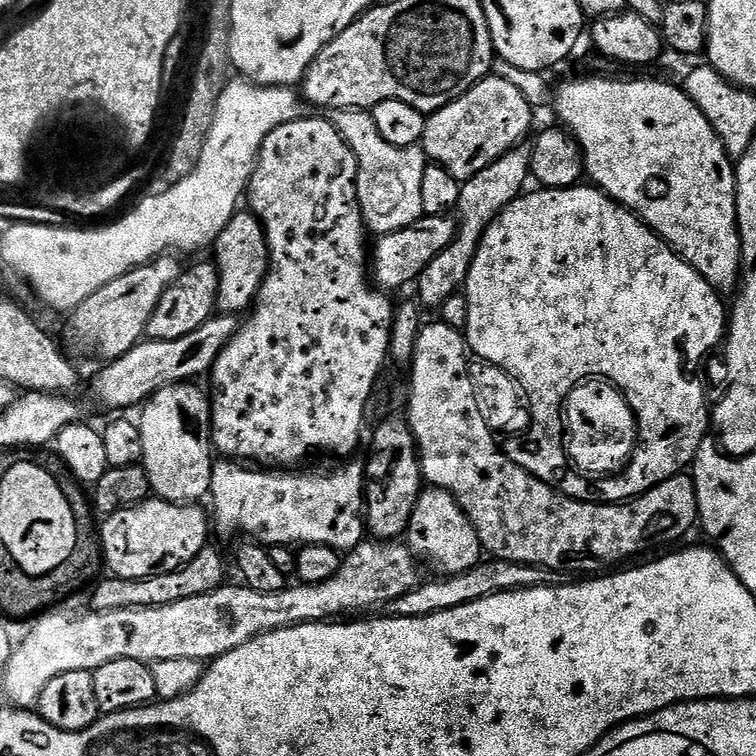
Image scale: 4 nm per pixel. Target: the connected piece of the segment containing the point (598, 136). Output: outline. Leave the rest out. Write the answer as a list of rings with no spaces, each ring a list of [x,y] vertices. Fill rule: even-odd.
[[[584,76],[581,80],[568,80],[560,89],[555,89],[554,104],[556,100],[556,112],[560,115],[559,123],[567,131],[571,132],[578,142],[580,153],[584,156],[584,170],[589,180],[600,191],[608,195],[623,208],[630,209],[636,216],[640,217],[661,240],[666,241],[672,249],[679,254],[688,265],[710,282],[710,286],[721,294],[731,293],[737,287],[742,276],[740,267],[740,231],[736,221],[736,170],[734,161],[728,156],[724,143],[718,138],[714,126],[698,110],[698,106],[688,97],[683,87],[667,84],[664,80],[611,80],[608,76]]]

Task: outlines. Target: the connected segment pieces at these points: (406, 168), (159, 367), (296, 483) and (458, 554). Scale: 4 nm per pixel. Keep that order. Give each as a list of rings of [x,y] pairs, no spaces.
[[[363,108],[333,111],[330,119],[356,159],[356,189],[360,213],[364,216],[367,231],[376,232],[377,237],[382,237],[418,222],[424,215],[422,174],[426,167],[426,157],[423,147],[390,146],[390,142],[386,142],[386,138],[378,134],[378,126],[374,126],[371,111]]]
[[[216,314],[211,320],[202,322],[198,330],[191,334],[185,334],[183,338],[173,338],[171,342],[162,342],[161,340],[143,339],[140,343],[133,346],[129,352],[122,354],[122,358],[107,361],[103,365],[104,369],[92,380],[92,392],[96,395],[96,400],[104,408],[132,408],[143,405],[148,397],[159,390],[171,384],[186,384],[195,381],[195,376],[207,377],[212,371],[214,362],[218,354],[230,342],[230,338],[235,334],[238,327],[238,320],[232,314]]]
[[[220,458],[213,463],[212,477],[210,478],[210,501],[212,500],[211,511],[214,513],[214,528],[224,536],[232,536],[235,532],[245,532],[245,537],[259,542],[265,546],[303,546],[306,544],[317,544],[328,546],[341,554],[347,554],[352,549],[363,544],[366,539],[366,505],[364,502],[364,465],[356,458],[349,459],[341,468],[328,472],[323,476],[320,472],[300,472],[304,470],[265,470],[260,466],[249,466],[247,463],[233,460],[231,458]]]
[[[425,487],[414,506],[414,514],[410,514],[410,522],[406,533],[406,543],[412,555],[425,565],[433,564],[437,573],[444,576],[462,574],[470,570],[482,559],[482,549],[478,530],[470,522],[470,518],[458,506],[458,502],[446,490]]]

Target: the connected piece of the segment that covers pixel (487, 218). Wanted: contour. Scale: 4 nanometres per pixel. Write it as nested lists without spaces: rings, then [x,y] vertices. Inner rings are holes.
[[[528,146],[511,148],[502,158],[490,162],[486,170],[478,170],[474,178],[463,181],[460,186],[460,203],[454,212],[456,221],[456,237],[430,266],[420,275],[419,303],[425,309],[438,310],[446,302],[446,298],[457,295],[468,281],[470,266],[474,262],[474,254],[482,242],[488,227],[498,218],[498,214],[506,206],[510,206],[525,191],[532,175],[532,149]]]

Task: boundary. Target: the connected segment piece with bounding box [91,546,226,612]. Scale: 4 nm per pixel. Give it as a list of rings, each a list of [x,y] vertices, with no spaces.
[[[206,546],[176,572],[163,572],[160,576],[151,576],[141,580],[101,579],[95,585],[97,588],[96,593],[92,596],[91,607],[98,612],[109,612],[123,608],[170,606],[170,602],[182,602],[182,598],[198,598],[198,594],[210,594],[215,588],[221,587],[226,580],[224,577],[224,556],[218,549],[212,547]]]

